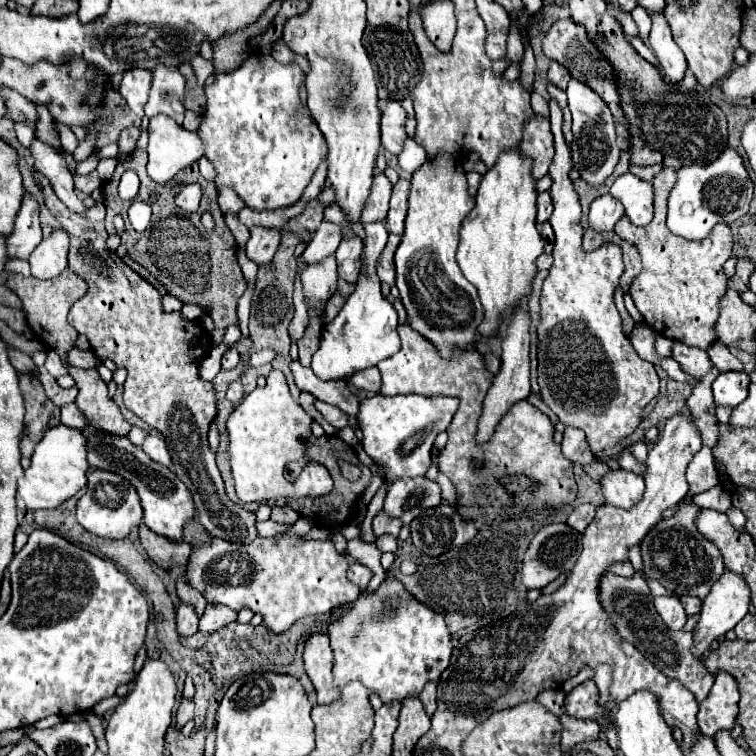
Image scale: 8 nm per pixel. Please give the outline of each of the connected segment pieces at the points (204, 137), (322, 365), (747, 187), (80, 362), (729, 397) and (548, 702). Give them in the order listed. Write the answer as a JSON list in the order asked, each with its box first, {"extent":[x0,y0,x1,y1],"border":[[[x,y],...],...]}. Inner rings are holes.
[{"extent":[196,52,328,210],"border":[[[254,52],[234,72],[216,74],[214,82],[204,88],[208,102],[196,134],[204,144],[204,156],[216,170],[216,190],[232,188],[252,210],[284,208],[302,196],[314,172],[328,156],[328,144],[300,94],[304,80],[306,74],[296,62],[282,64],[270,54]]]},{"extent":[312,222,400,380],"border":[[[370,222],[370,224],[364,224],[364,230],[366,230],[364,270],[356,282],[356,290],[348,296],[338,316],[324,326],[320,350],[312,358],[312,370],[316,372],[318,378],[324,378],[324,380],[348,378],[356,370],[372,368],[380,360],[386,360],[400,350],[400,338],[396,332],[398,312],[382,296],[380,278],[376,274],[376,262],[388,242],[388,228],[384,222]]]},{"extent":[668,148,754,240],"border":[[[726,148],[714,162],[706,166],[684,166],[676,174],[678,180],[668,198],[668,228],[676,236],[702,240],[716,224],[730,224],[748,212],[754,184],[748,178],[744,162],[736,150]]]},{"extent":[70,348,100,368],"border":[[[74,348],[70,352],[70,364],[72,366],[78,366],[78,368],[96,368],[98,362],[100,360],[96,358],[96,354],[92,350],[78,350],[78,348]]]},{"extent":[714,372,750,406],"border":[[[722,372],[714,380],[714,400],[718,406],[730,406],[744,402],[748,396],[748,384],[750,376],[746,372]]]},{"extent":[536,690,566,716],"border":[[[544,690],[536,696],[536,702],[542,704],[552,714],[560,716],[560,714],[564,714],[564,696],[566,694],[562,690]]]}]

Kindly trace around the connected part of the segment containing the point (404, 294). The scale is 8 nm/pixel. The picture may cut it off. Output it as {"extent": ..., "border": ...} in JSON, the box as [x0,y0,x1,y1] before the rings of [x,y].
{"extent":[394,154,484,362],"border":[[[440,154],[440,158],[428,158],[412,176],[406,230],[394,256],[396,286],[400,290],[400,300],[408,312],[408,324],[412,326],[412,330],[420,332],[428,342],[432,342],[438,348],[440,358],[446,362],[454,360],[454,354],[458,350],[468,350],[480,340],[478,324],[484,320],[484,308],[480,304],[478,292],[464,278],[456,262],[460,226],[472,208],[474,208],[474,198],[470,198],[468,194],[468,184],[466,184],[460,160],[448,158],[448,154]]]}

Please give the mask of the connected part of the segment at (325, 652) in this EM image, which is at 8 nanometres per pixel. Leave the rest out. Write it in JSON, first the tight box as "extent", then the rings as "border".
{"extent":[304,634,342,704],"border":[[[314,634],[308,638],[304,648],[304,668],[316,688],[318,704],[332,704],[340,698],[342,688],[334,686],[334,654],[326,634]]]}

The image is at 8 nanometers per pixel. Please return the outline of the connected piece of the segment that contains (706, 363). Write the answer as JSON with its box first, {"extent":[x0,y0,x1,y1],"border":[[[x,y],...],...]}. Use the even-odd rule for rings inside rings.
{"extent":[672,340,712,378],"border":[[[678,340],[672,342],[672,358],[692,378],[702,378],[712,368],[712,362],[704,350],[686,346],[684,342],[678,342]]]}

